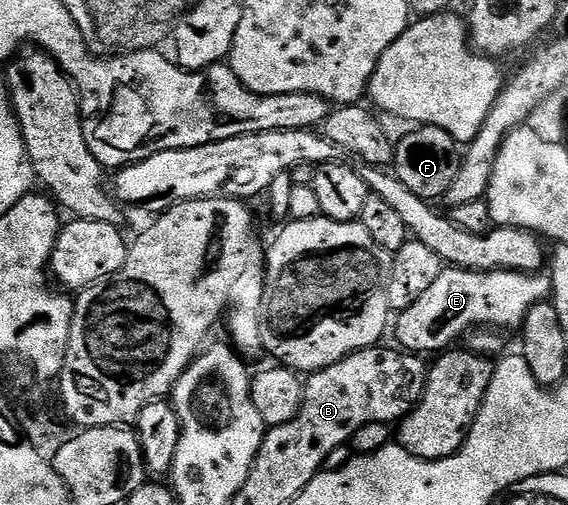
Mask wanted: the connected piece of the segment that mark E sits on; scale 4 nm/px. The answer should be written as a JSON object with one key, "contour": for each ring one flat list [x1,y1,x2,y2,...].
{"contour":[[447,267,428,286,428,291,416,298,408,310,397,317,398,340,410,354,441,354,471,330,521,329,529,311,538,303,549,301,552,280,538,272,471,272,469,268]]}

